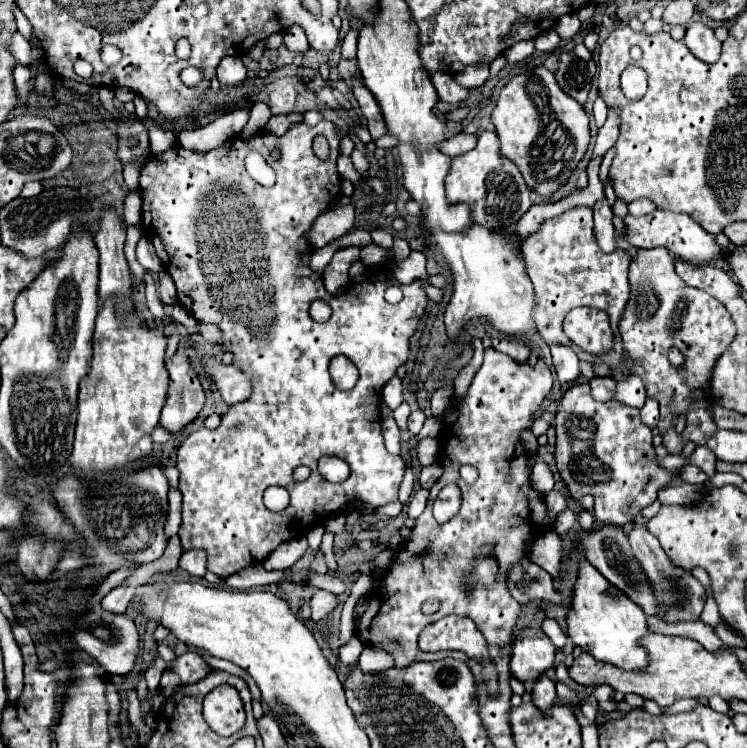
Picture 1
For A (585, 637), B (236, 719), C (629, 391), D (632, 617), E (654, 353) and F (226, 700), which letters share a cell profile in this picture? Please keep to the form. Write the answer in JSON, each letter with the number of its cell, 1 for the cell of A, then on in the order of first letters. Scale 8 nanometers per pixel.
{"A":1,"B":2,"C":3,"D":1,"E":4,"F":2}

